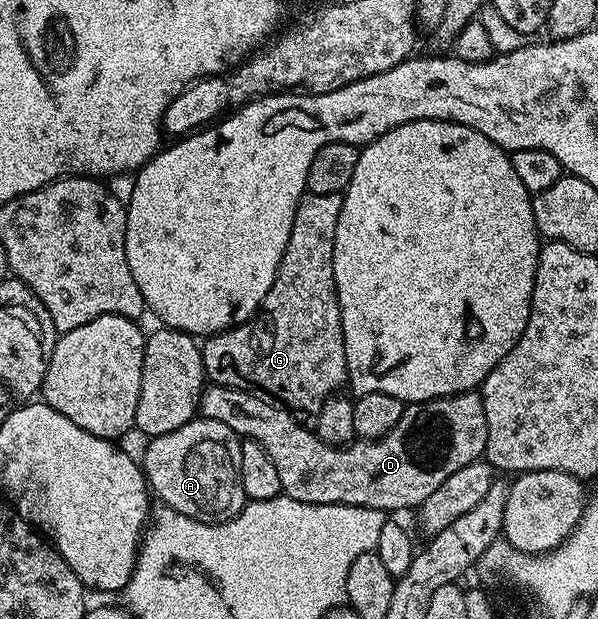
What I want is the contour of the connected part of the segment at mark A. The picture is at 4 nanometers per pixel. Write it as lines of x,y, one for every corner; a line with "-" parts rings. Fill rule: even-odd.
200,416
195,420
186,422
186,426
178,426
178,430
170,430
170,434
162,434
161,436
153,436
147,441
148,445
144,448
144,460
142,459
142,471
144,479
148,481
149,489
160,499
159,503
165,508
173,508
178,514
189,516
195,520
201,520
207,524
223,524
226,520
233,520
238,513
246,507
246,497
242,490
242,478
240,477
240,463
242,462
242,450
240,449
241,437
237,436
234,430
230,430
230,426
226,426
226,422
218,422
214,418
206,418

